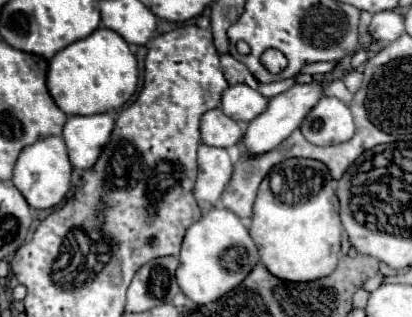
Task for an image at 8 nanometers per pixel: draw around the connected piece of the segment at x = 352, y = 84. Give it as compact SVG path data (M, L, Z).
M351 71L351 73L347 73L347 75L343 77L343 83L347 85L347 89L349 89L351 93L355 93L355 91L361 87L361 81L363 81L363 73L361 73L361 71Z

